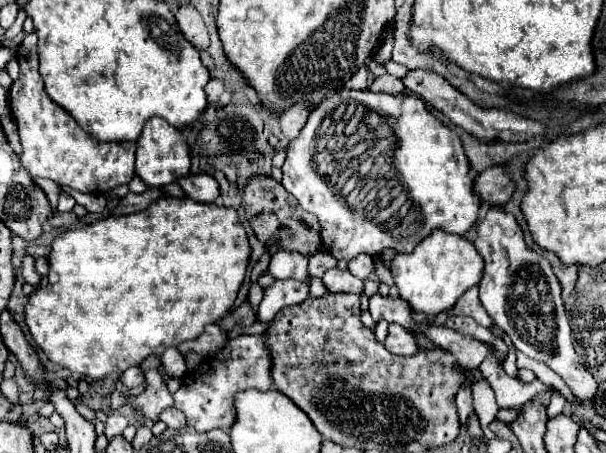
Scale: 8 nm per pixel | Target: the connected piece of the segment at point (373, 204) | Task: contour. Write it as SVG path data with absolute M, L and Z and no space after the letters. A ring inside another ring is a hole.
M370 90L348 94L346 100L350 98L358 102L368 112L384 118L386 124L370 130L338 128L338 124L334 124L336 114L332 114L332 100L326 100L314 114L310 114L300 136L288 144L288 156L282 166L282 186L306 212L312 212L320 220L322 250L336 260L352 260L358 254L378 256L386 248L392 248L398 254L408 254L434 230L460 236L470 230L478 218L480 206L474 202L474 194L470 194L470 164L460 138L450 128L442 126L442 122L428 112L424 102L412 94L392 96Z

